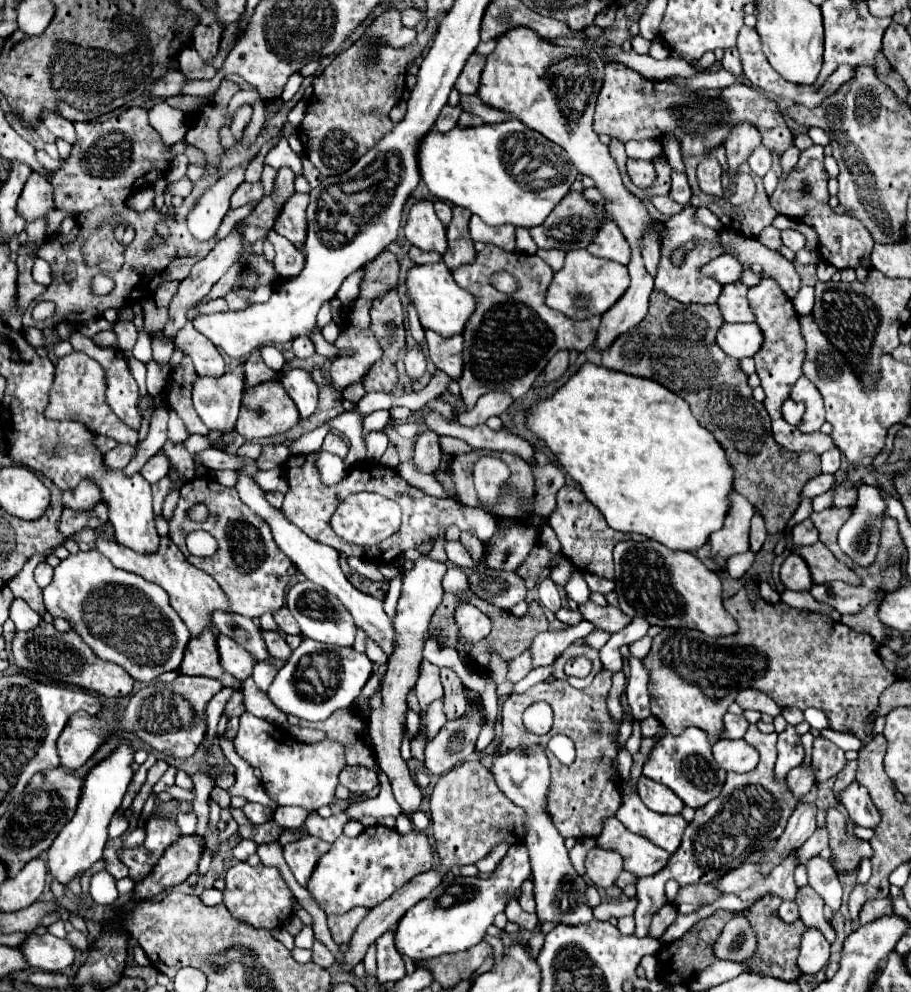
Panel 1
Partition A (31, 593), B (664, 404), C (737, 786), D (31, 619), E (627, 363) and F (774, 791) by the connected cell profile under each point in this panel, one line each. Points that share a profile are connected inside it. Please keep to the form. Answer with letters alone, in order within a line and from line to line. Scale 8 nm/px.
A
B
C F
D
E

